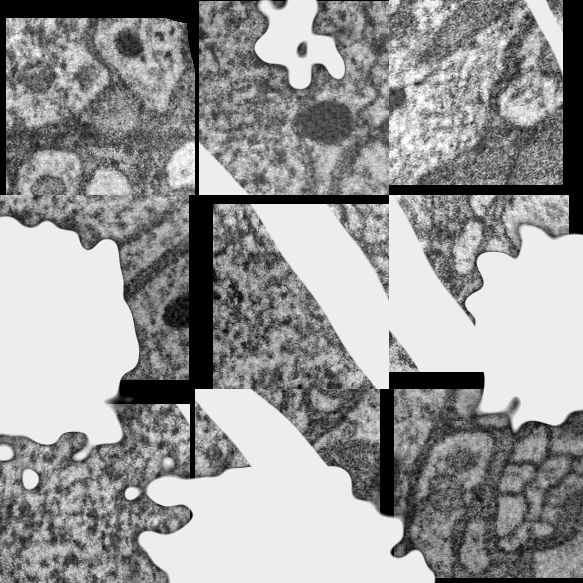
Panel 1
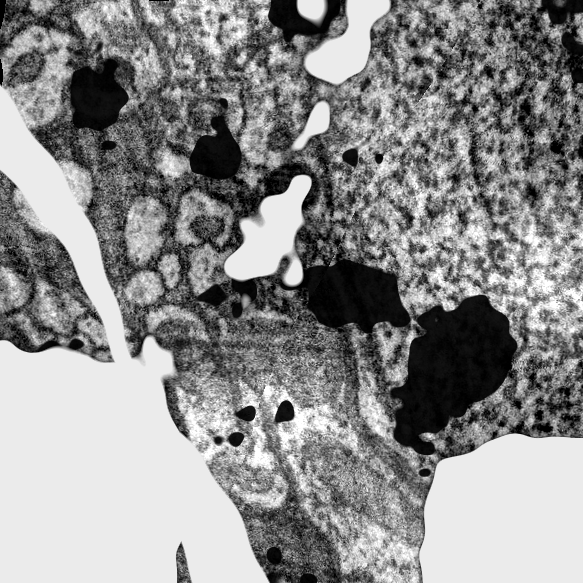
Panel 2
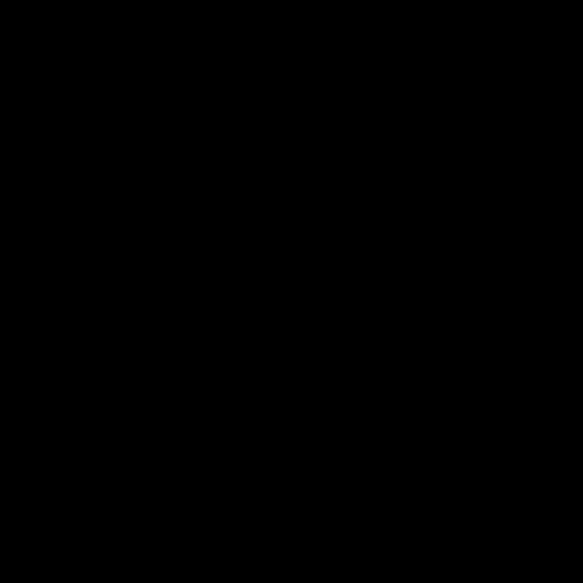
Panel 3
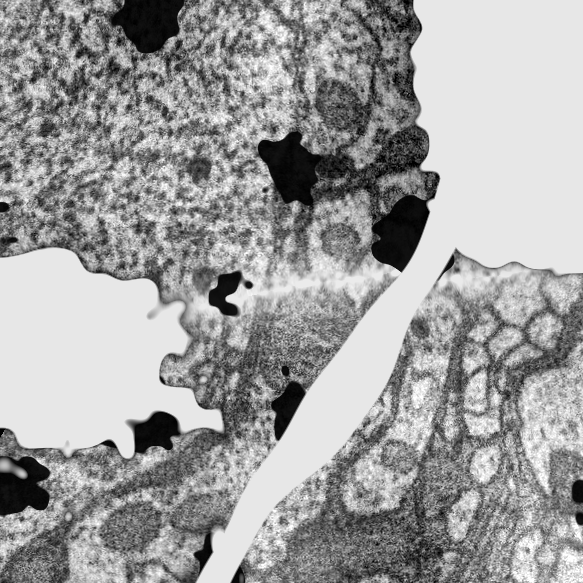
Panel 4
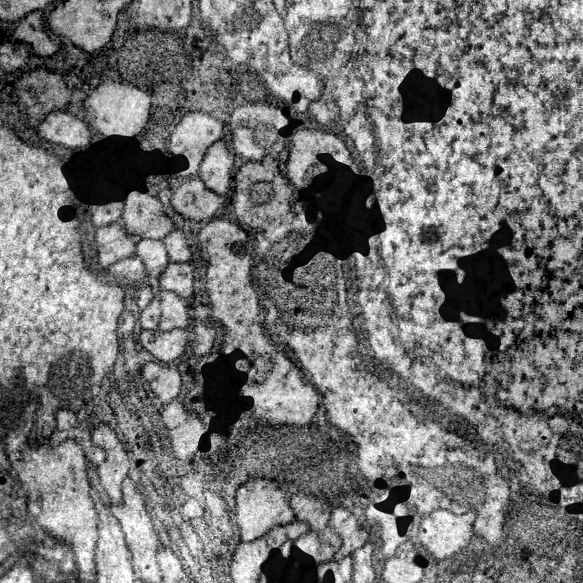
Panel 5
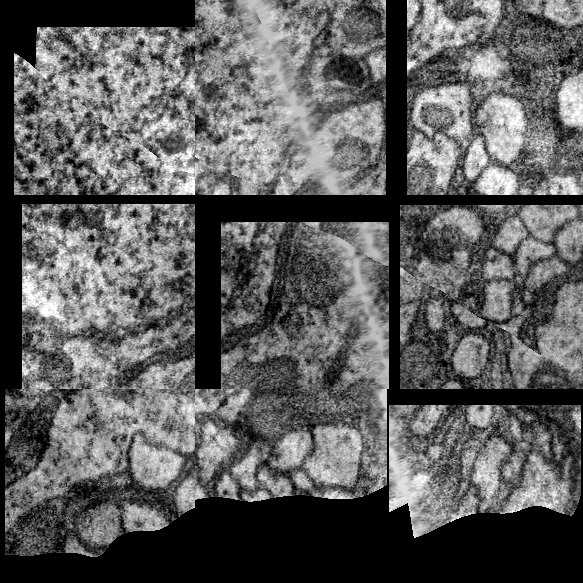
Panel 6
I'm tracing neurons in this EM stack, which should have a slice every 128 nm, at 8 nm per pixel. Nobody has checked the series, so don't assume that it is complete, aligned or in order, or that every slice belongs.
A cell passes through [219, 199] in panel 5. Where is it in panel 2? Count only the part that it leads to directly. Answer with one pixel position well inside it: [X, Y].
[143, 289]

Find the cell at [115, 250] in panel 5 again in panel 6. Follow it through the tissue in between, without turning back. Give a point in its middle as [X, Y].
[569, 241]

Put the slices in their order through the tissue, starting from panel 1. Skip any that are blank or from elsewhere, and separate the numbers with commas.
1, 2, 6, 4, 5

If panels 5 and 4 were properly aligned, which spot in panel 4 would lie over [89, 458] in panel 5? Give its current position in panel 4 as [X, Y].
[546, 547]

